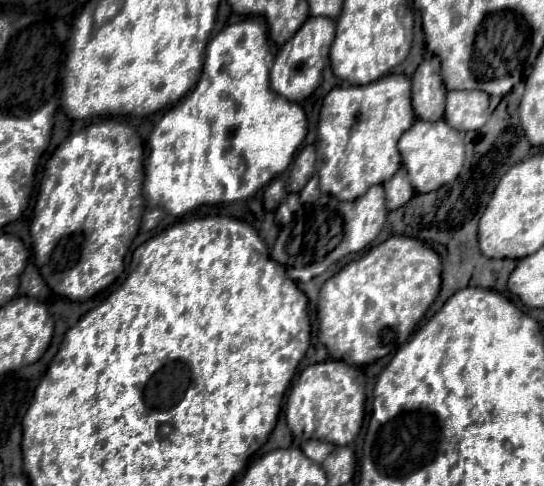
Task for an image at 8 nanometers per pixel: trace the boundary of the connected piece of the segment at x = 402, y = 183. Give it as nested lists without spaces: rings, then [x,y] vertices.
[[[401,167],[389,181],[385,181],[383,187],[385,187],[387,209],[397,209],[397,207],[405,205],[415,193],[415,189],[413,189],[413,185],[411,185],[411,181],[407,177],[405,167]]]

